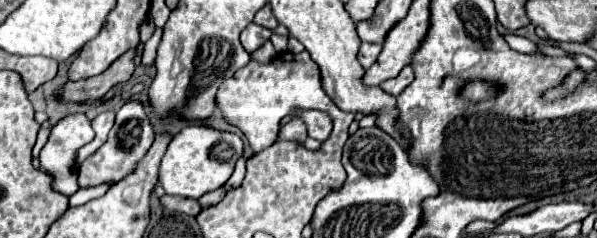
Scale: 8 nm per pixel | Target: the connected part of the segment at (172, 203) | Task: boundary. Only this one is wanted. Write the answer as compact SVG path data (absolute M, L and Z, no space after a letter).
M162 196L160 198L160 204L166 208L166 210L172 210L172 212L180 212L180 214L190 214L190 216L198 216L200 214L200 204L192 198L182 198L182 196Z

